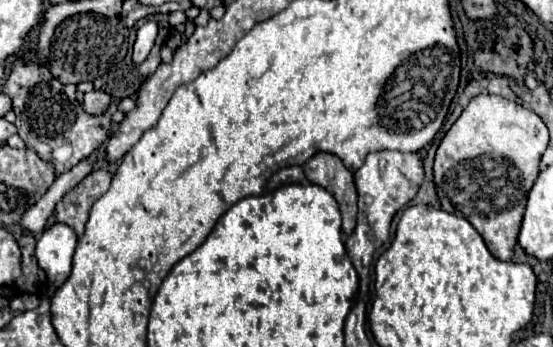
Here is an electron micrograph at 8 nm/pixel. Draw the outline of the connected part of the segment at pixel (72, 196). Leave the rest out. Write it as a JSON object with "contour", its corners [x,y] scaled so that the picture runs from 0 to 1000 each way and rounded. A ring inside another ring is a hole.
{"contour":[[[195,490],[163,496],[145,530],[112,565],[101,588],[101,640],[116,640],[137,663],[141,680],[152,674],[152,651],[163,617],[163,594],[199,542],[203,501]]]}

